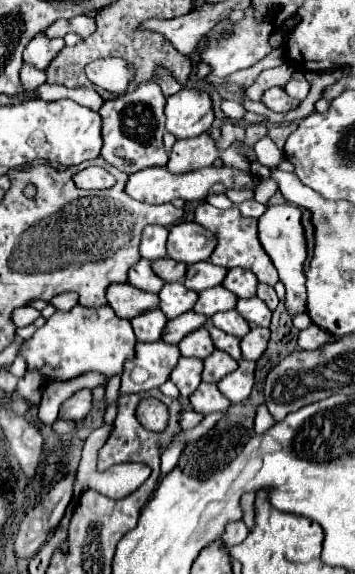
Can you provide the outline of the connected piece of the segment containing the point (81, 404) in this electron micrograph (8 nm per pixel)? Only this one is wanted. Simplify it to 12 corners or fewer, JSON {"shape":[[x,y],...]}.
{"shape":[[80,389],[62,403],[60,417],[82,421],[92,409],[92,391]]}

